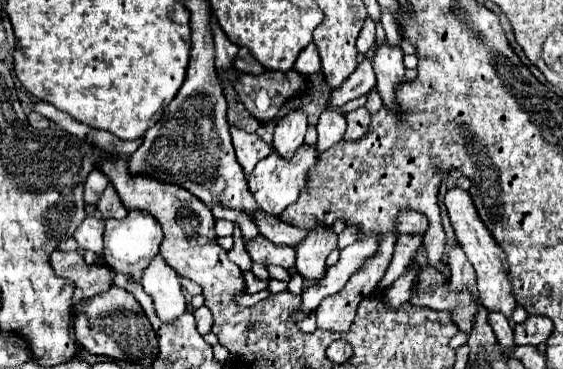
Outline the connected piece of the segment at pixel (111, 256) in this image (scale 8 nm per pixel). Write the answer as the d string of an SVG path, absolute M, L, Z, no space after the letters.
M131 210L129 216L121 220L107 220L105 222L105 262L115 270L131 276L133 280L141 280L143 268L151 262L151 258L159 252L163 232L159 228L159 222L141 210Z

